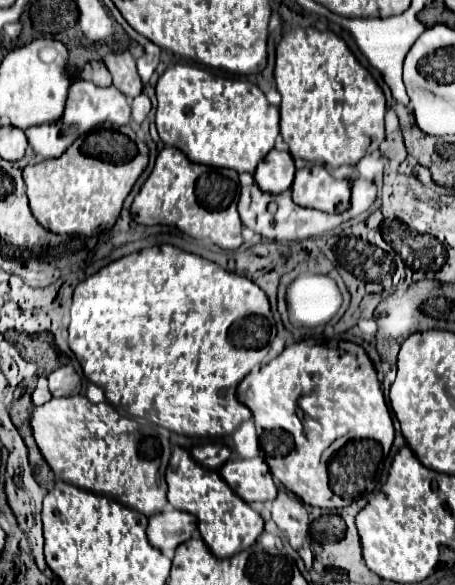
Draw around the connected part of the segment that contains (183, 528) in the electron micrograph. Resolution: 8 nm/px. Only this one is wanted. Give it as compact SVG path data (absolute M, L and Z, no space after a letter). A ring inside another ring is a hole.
M167 508L149 518L147 538L149 542L161 550L165 556L173 556L175 548L191 538L197 530L197 518L189 512L181 512L175 508Z

